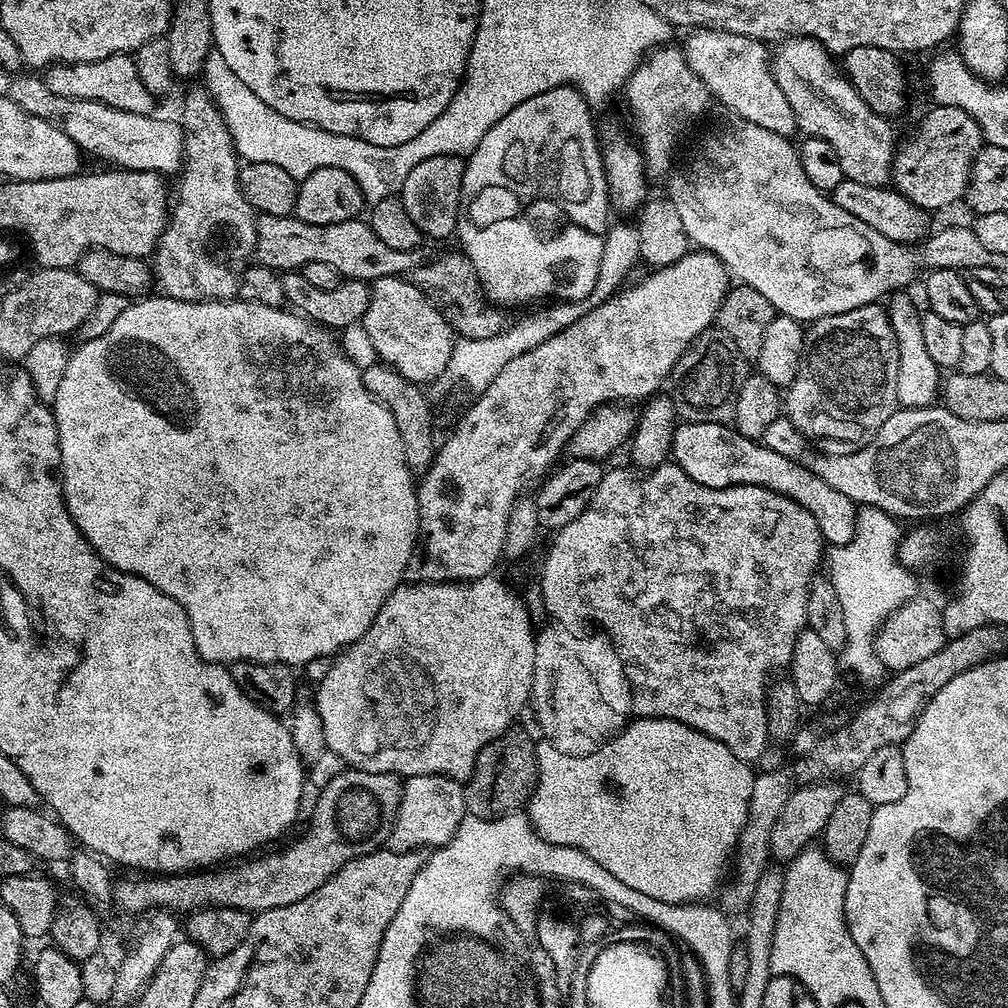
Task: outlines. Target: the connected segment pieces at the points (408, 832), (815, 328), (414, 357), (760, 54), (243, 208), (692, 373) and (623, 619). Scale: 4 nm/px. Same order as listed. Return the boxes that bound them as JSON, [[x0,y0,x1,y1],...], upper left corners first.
[[387,776,466,852],[782,304,898,442],[362,276,457,386],[682,28,797,136],[152,86,259,301],[670,327,746,424],[538,462,826,762]]

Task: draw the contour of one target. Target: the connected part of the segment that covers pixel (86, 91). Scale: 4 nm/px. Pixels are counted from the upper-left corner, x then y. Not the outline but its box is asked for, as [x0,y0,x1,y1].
[42,54,154,116]

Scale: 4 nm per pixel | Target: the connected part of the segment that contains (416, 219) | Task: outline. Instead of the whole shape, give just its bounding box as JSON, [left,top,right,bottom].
[398,156,465,240]

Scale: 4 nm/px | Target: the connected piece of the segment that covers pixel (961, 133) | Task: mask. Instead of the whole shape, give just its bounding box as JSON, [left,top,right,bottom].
[890,104,982,208]

